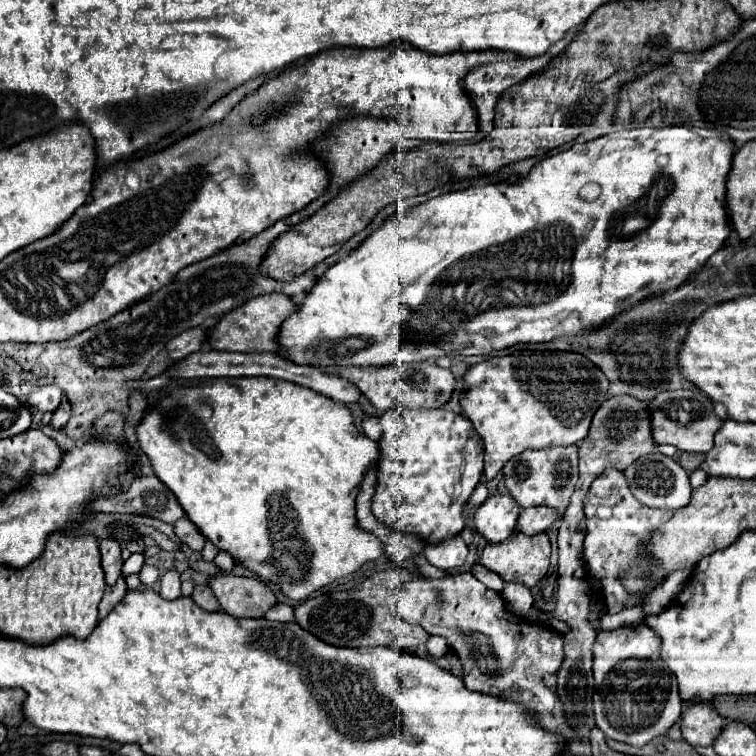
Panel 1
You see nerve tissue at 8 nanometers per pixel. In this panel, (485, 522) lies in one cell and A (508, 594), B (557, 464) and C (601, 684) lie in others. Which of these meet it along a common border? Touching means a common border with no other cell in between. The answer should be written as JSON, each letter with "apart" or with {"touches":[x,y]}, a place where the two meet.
{"A":"apart","B":{"touches":[515,501]},"C":"apart"}

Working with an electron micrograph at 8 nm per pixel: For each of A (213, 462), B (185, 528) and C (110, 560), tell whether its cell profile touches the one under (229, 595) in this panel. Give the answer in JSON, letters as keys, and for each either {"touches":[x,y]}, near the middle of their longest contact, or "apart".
{"A":{"touches":[260,578]},"B":"apart","C":"apart"}

